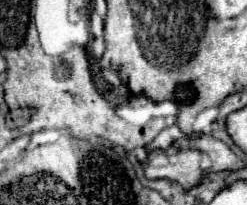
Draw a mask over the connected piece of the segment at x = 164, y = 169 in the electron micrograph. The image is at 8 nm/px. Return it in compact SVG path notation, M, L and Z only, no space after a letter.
M184 149L174 155L168 155L166 151L150 151L144 163L144 175L148 179L170 179L184 189L190 189L200 183L204 175L200 169L200 151Z

